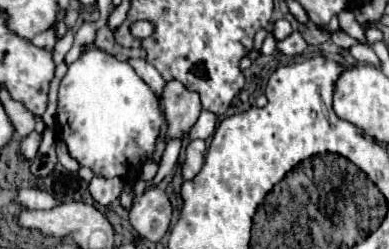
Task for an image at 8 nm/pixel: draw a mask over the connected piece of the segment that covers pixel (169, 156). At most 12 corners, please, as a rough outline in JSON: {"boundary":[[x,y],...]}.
{"boundary":[[180,139],[166,145],[154,179],[146,181],[156,187],[174,169],[178,161]]}

